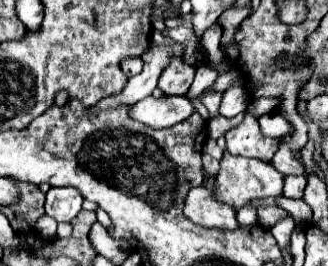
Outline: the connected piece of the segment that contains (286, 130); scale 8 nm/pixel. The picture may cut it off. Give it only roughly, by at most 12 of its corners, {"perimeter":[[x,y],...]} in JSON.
{"perimeter":[[278,113],[260,117],[260,129],[268,137],[292,133]]}

